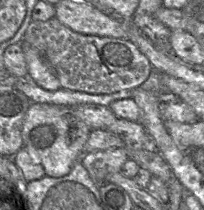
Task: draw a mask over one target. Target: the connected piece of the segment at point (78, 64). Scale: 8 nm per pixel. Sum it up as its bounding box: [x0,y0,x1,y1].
[23,17,153,94]

